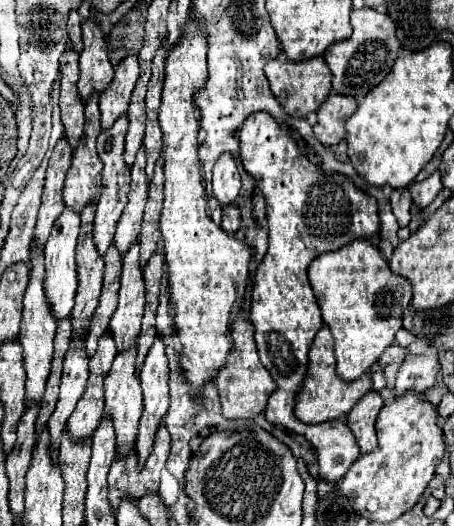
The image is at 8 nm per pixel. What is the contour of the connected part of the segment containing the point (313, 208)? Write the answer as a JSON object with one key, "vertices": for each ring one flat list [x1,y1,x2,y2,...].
{"vertices":[[252,113,246,117,246,121,240,127,240,161,244,165,244,171,256,179,258,187,262,183,262,195,266,199,266,219,268,219,268,251,254,271,254,289,252,289,252,309,250,309,250,321,254,325,254,339,258,345,260,361,270,371,272,379,278,383,278,389,270,395,264,417,274,423,282,425,296,435,304,435,312,447,318,453,318,467,320,477,330,483,338,483,350,465,358,459,360,449,358,443,350,431,350,427,342,421,326,421,318,425,308,425,296,419,294,415,294,397,298,393,298,387,304,381,306,365,308,365,308,349,314,341,314,335,322,327,320,307,316,303,316,297,308,283,308,265,326,251,338,251,344,245,348,245,354,239,370,239,380,231,380,217,378,217,378,205,374,197,362,193,354,187,354,183,340,175,340,173,326,173,318,165,310,163,308,157,304,157,298,151,296,141,278,127,278,123,268,113]]}

